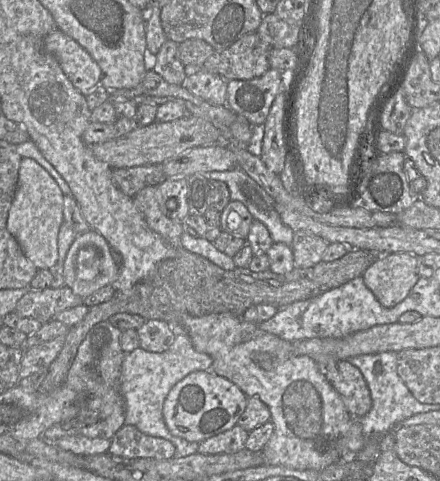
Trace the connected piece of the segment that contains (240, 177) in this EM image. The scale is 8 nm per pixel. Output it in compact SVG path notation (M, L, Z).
M241 168L202 174L209 180L224 182L230 199L242 202L254 219L266 225L274 243L291 247L295 231L282 222L275 200Z

